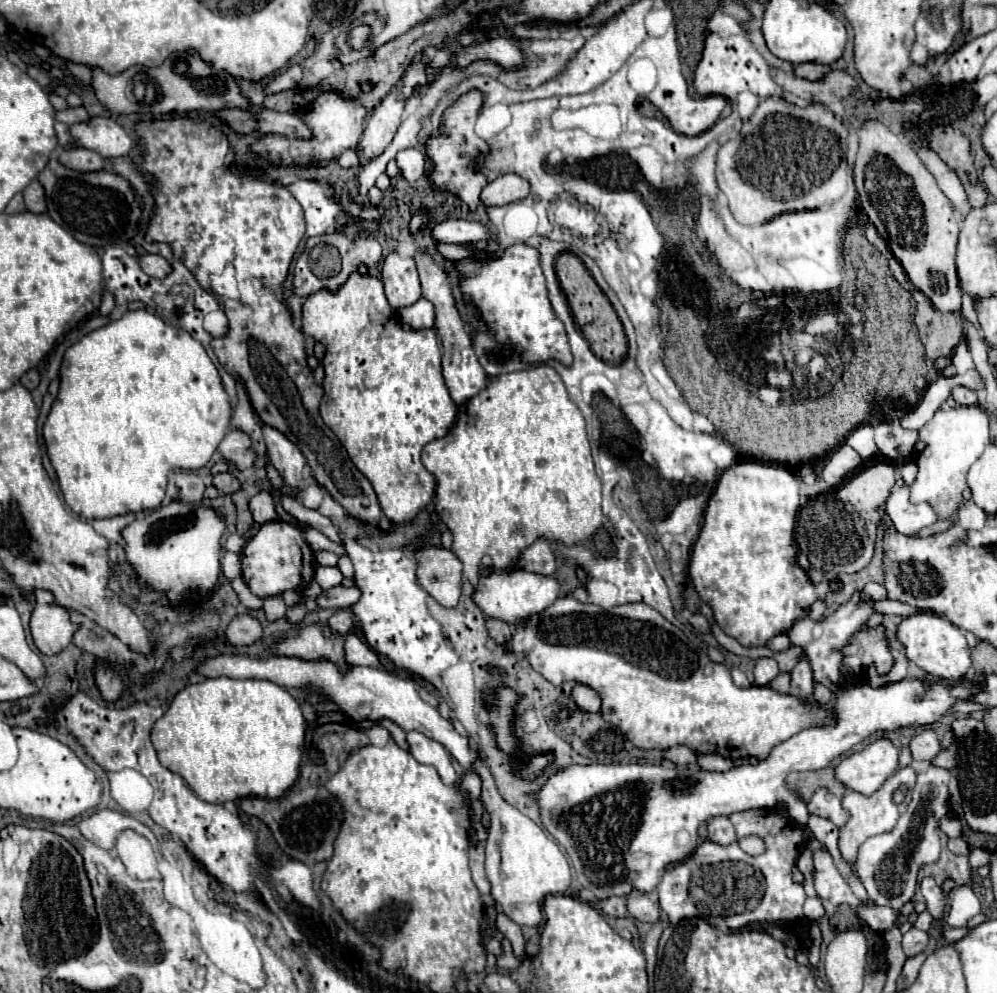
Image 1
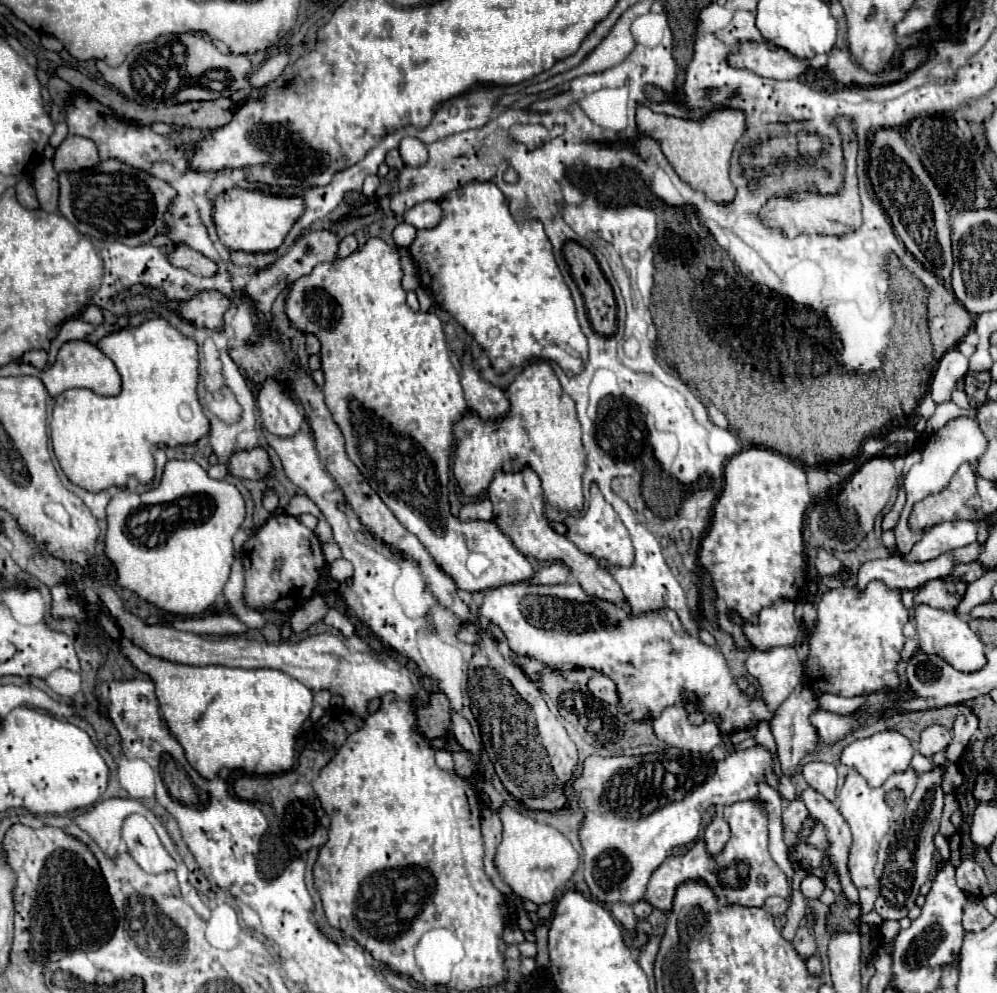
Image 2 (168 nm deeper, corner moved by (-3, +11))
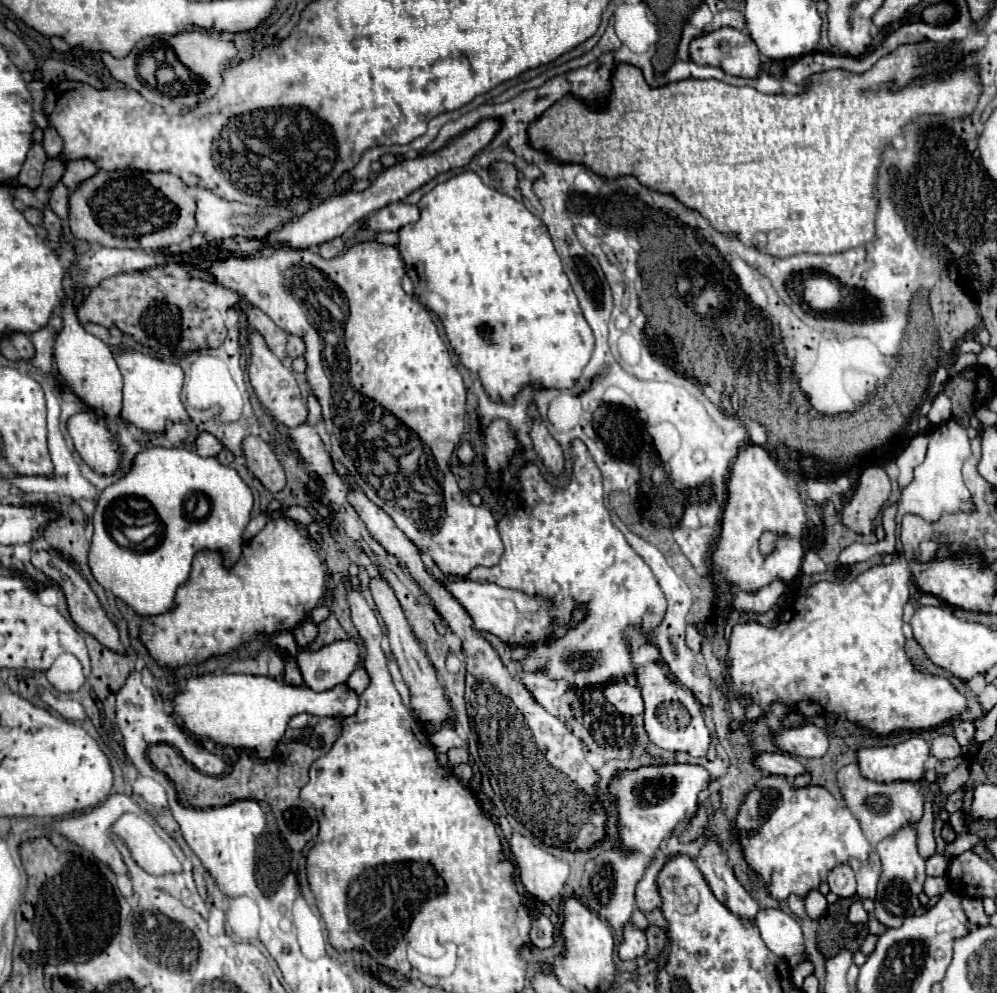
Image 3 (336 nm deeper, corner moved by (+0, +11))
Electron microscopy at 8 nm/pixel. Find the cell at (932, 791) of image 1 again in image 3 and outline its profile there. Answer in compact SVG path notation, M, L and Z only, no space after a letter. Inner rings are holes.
M914 826L902 828L896 836L882 840L876 846L876 852L882 860L884 872L882 872L880 882L878 882L878 896L874 900L876 902L874 916L884 926L896 928L904 922L904 918L914 916L914 912L920 908L918 894L922 892L922 884L924 884L924 878L926 878L926 872L924 872L926 860L918 854L918 848L916 848L916 828Z

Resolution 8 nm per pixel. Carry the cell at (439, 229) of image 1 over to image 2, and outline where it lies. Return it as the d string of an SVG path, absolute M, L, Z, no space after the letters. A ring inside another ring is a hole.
M421 202L405 212L405 222L413 224L417 230L435 228L443 218L443 210L437 202Z

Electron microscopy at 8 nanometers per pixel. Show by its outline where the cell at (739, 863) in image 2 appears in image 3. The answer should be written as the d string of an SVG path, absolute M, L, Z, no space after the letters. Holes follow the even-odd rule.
M658 856L650 862L650 866L646 868L642 880L638 882L636 888L636 908L640 908L644 914L658 908L660 906L660 894L658 894L658 886L656 886L656 876L660 872L660 868L666 864L668 856Z

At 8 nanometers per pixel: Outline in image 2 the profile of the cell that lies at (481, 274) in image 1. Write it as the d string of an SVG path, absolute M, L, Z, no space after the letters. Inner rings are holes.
M473 182L449 192L441 200L441 208L443 220L431 230L419 230L415 242L409 246L419 268L419 278L433 292L437 304L451 312L455 320L473 334L479 346L487 350L497 372L541 358L557 362L567 376L579 374L587 360L587 338L579 328L571 292L555 264L543 224L539 220L525 220L519 224L511 216L503 192L489 182Z

